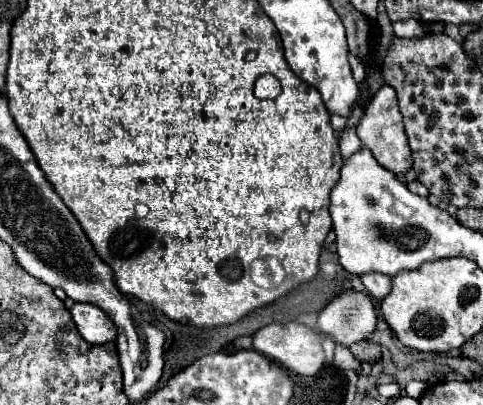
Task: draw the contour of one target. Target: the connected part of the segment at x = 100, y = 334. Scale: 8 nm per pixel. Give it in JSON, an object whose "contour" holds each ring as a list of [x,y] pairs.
{"contour":[[[74,304],[70,308],[72,320],[84,340],[90,344],[106,344],[116,338],[112,320],[94,304]]]}

